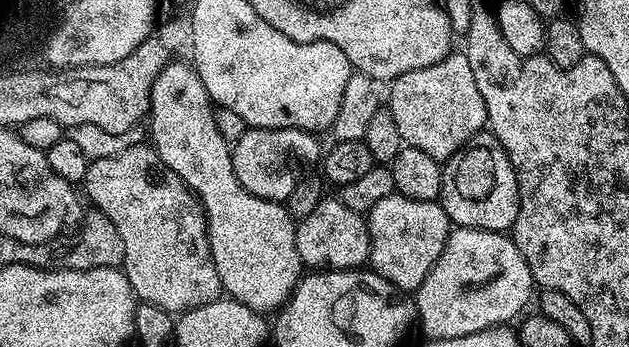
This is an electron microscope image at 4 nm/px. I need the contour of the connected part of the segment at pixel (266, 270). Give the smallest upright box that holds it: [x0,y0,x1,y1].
[149,61,301,312]

